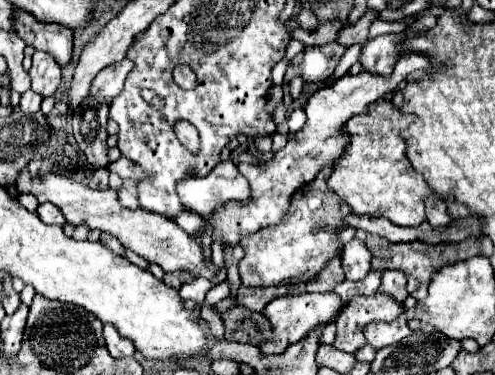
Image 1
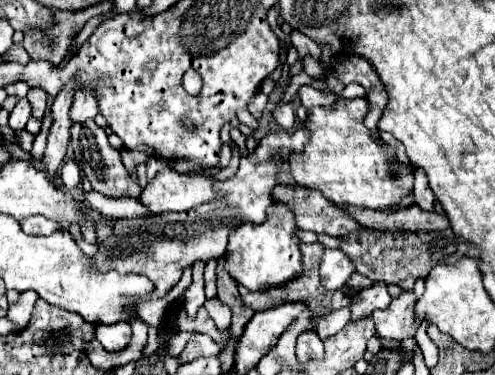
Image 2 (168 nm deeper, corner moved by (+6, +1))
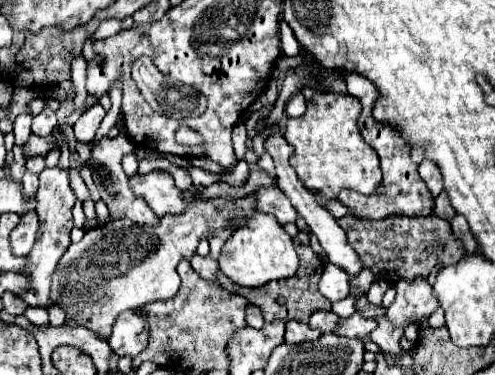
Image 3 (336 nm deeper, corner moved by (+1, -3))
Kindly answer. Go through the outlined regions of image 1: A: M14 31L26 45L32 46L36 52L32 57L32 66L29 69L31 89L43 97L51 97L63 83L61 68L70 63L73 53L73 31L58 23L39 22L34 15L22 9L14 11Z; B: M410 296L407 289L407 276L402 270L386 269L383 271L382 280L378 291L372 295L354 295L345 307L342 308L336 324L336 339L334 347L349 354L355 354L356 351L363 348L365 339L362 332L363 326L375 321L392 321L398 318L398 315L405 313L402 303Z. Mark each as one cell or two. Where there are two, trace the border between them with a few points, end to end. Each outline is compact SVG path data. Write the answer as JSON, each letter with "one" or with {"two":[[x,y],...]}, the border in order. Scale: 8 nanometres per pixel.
{"A":{"two":[[36,51],[46,51],[61,67]]},"B":{"two":[[377,292],[388,293],[401,304]]}}

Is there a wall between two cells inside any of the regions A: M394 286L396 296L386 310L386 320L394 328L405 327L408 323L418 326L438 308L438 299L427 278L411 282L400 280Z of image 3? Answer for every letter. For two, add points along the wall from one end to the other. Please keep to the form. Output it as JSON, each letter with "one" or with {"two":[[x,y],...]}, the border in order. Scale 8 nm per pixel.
{"A":"one"}

